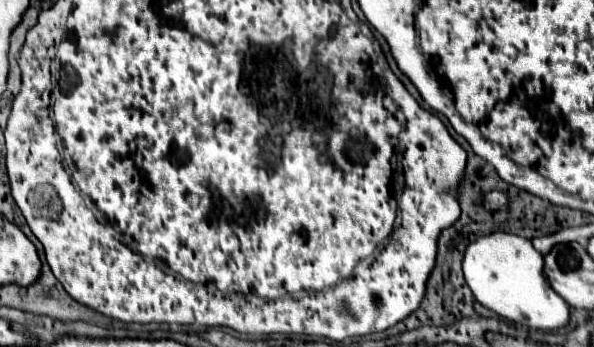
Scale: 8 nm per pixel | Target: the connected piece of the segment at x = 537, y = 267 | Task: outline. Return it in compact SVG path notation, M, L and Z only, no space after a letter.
M492 233L488 237L480 237L468 245L462 267L466 285L474 293L474 299L502 319L542 331L566 327L570 307L548 285L544 275L544 257L532 247L530 239L510 233Z

